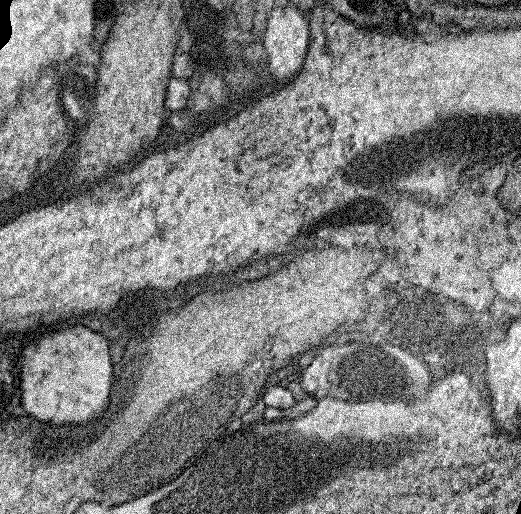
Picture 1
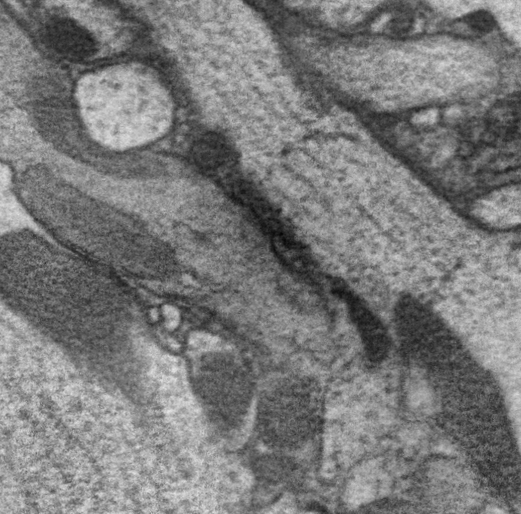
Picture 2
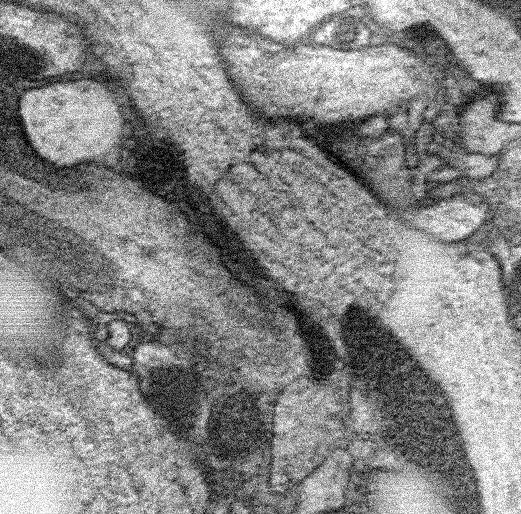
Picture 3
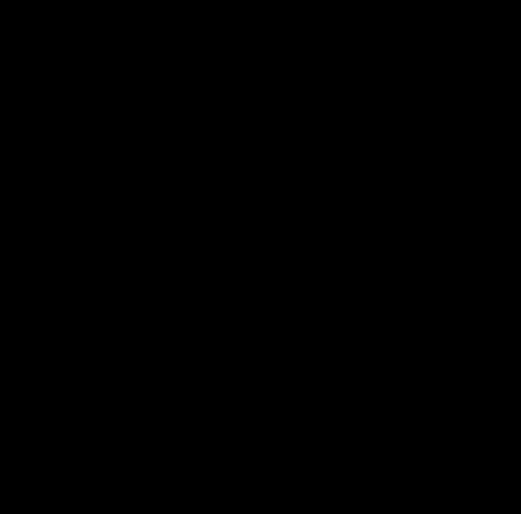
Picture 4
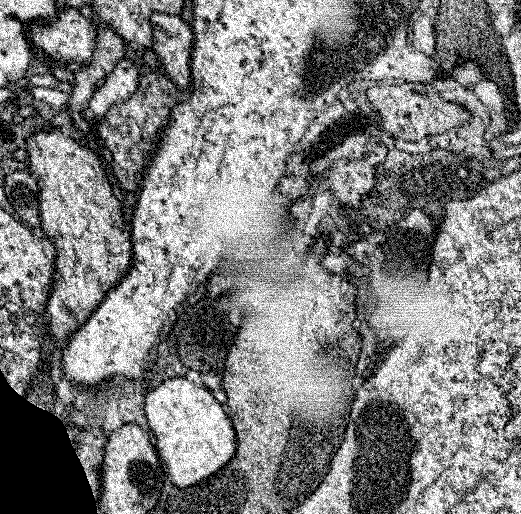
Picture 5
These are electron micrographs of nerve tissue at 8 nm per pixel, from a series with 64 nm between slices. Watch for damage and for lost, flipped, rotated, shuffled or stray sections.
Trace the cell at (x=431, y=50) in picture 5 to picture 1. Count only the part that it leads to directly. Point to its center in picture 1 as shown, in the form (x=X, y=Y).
(x=492, y=180)

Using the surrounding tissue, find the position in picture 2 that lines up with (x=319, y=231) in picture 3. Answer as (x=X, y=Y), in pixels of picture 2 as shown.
(x=372, y=218)

